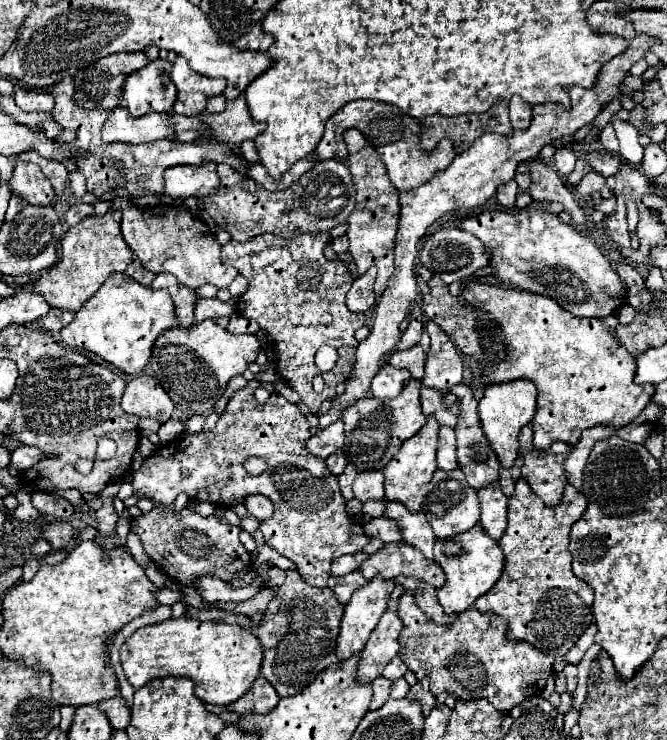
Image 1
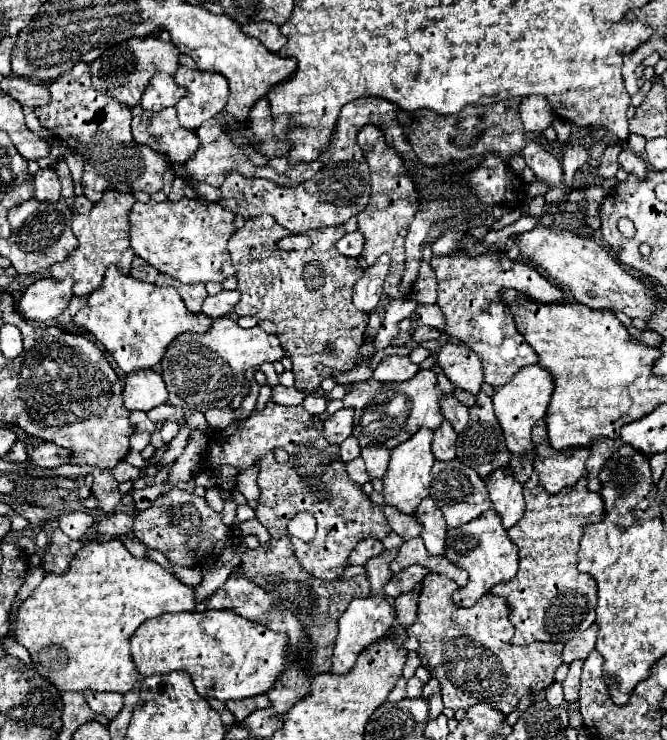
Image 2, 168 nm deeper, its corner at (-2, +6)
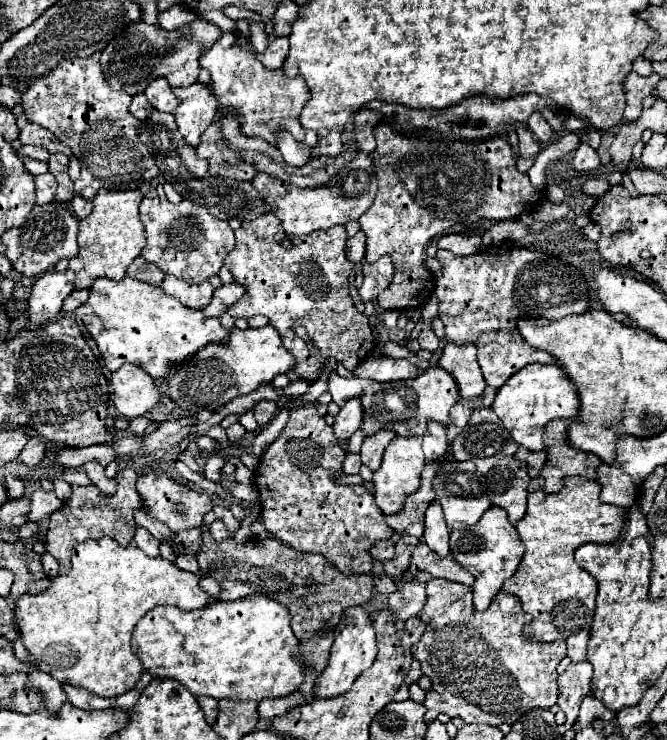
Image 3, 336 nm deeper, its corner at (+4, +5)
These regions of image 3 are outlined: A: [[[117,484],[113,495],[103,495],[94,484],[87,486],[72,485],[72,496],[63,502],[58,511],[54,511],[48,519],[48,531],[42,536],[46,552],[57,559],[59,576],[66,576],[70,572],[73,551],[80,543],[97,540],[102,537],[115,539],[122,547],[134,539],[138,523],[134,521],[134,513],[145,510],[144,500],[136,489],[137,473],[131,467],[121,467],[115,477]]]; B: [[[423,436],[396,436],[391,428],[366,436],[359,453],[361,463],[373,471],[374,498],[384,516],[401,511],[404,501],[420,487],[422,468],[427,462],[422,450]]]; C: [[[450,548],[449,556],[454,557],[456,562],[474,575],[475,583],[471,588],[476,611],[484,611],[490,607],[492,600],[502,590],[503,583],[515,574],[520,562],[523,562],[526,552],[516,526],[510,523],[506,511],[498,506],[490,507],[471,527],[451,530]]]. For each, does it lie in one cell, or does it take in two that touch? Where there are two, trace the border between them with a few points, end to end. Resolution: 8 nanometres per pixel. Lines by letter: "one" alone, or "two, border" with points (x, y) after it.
A: one
B: two, border (397, 436), (385, 447), (381, 454), (381, 462), (373, 472)
C: one

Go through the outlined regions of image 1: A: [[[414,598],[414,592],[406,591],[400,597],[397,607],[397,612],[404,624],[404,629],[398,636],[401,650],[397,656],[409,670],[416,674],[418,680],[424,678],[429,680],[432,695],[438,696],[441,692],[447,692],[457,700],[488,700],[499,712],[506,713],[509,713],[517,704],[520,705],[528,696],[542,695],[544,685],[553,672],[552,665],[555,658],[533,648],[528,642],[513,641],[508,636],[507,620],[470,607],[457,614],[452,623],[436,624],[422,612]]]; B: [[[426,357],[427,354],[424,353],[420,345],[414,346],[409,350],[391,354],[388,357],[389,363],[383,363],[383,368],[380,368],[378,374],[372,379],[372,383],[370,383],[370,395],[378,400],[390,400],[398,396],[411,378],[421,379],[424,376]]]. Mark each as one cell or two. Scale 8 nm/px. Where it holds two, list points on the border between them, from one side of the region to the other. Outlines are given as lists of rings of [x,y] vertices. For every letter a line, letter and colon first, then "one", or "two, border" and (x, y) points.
A: one
B: two, border (389, 363), (398, 368), (404, 368), (412, 377)

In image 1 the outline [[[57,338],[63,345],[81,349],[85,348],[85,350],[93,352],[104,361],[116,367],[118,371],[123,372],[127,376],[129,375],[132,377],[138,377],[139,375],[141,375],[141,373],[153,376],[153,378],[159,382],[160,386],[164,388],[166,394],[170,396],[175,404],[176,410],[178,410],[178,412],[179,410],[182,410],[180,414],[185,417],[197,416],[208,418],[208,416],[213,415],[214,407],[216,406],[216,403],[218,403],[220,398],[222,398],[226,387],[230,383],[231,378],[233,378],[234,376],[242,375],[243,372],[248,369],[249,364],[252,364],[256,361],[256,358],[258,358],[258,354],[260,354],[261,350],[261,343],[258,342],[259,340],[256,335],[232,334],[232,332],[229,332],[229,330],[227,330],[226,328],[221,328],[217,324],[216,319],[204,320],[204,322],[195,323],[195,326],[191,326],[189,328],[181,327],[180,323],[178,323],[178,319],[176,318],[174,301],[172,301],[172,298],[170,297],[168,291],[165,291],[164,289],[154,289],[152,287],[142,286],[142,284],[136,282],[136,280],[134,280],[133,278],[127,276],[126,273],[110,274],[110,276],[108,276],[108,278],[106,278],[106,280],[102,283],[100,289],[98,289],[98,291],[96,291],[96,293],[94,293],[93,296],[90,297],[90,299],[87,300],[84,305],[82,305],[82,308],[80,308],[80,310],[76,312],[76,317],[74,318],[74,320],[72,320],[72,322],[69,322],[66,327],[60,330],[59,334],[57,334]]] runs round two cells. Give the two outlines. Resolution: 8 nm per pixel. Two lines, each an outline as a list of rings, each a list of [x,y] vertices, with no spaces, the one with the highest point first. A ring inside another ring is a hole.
[[[112,273],[57,338],[63,345],[93,352],[127,376],[138,377],[149,364],[156,339],[165,330],[179,327],[168,291],[142,286],[126,273]]]
[[[216,319],[189,328],[165,330],[153,344],[149,364],[143,373],[153,376],[185,417],[208,418],[234,376],[242,375],[260,354],[261,343],[253,334],[236,335],[221,328]]]

